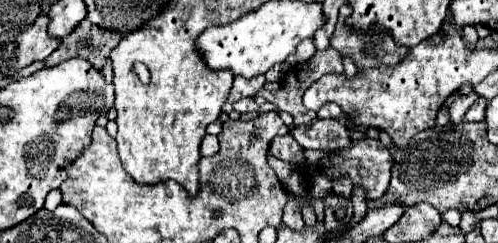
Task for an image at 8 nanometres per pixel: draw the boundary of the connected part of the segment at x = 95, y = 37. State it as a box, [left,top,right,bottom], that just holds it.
[45,20,119,70]

